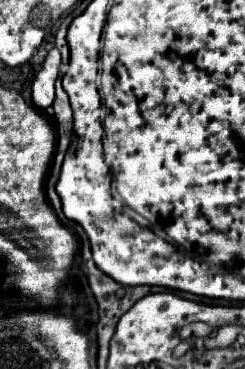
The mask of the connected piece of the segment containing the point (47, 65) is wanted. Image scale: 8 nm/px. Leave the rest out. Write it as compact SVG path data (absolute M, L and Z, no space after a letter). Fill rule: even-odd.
M54 47L42 63L40 73L32 83L32 101L38 109L48 109L54 101L54 83L60 73L60 51Z

